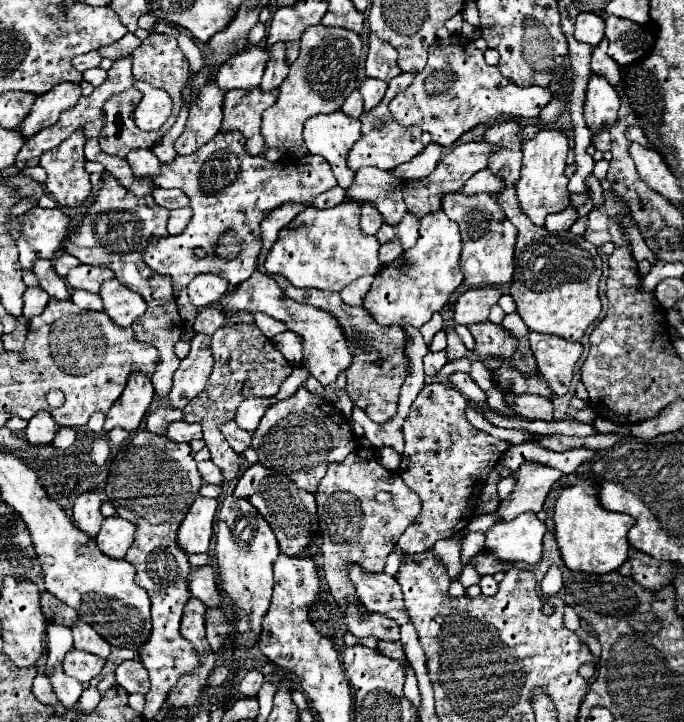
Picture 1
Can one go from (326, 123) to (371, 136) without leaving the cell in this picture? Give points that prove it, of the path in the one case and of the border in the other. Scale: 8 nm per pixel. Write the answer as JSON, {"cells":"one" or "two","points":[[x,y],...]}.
{"cells":"two","points":[[355,173],[348,166],[347,155],[354,147],[354,144],[361,138],[361,122],[359,118]]}

